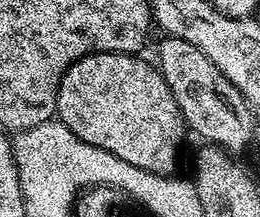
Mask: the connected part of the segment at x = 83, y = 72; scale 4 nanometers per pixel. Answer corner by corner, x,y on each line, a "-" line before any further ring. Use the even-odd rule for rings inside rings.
94,52
73,62
61,78
55,111
59,123
77,134
81,142
109,150
109,154
117,154
117,158
131,166
141,166
143,170
166,176
176,171
175,159
183,148
183,139
189,136
189,129
183,123
177,98
173,98
173,90
169,90
158,67
154,63
146,64
141,57
129,52

